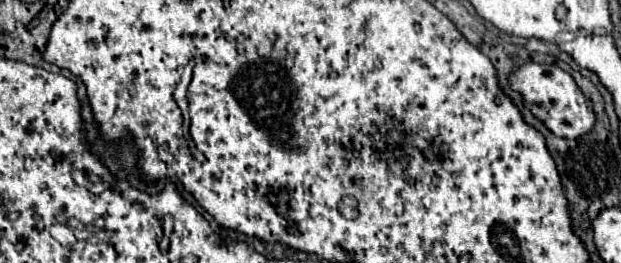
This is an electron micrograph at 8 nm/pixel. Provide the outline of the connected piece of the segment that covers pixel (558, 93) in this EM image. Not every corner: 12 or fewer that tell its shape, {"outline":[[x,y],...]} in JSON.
{"outline":[[527,62],[511,86],[555,136],[595,128],[591,100],[555,64]]}

